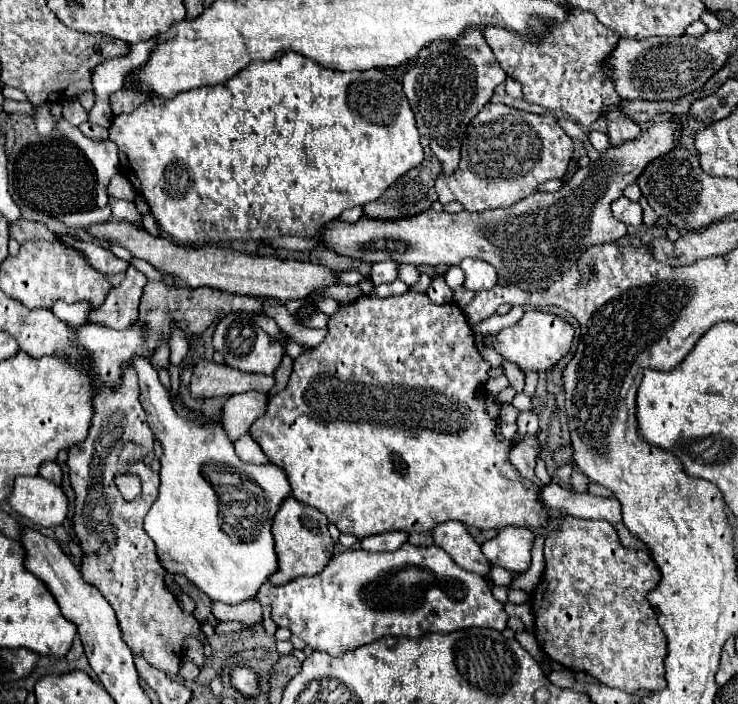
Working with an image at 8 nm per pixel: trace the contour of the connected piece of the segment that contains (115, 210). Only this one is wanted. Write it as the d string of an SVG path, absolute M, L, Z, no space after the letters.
M108 196L108 202L110 202L110 208L112 208L112 216L116 220L124 220L132 226L138 226L142 216L138 214L138 208L134 202L128 202L128 200L118 200L118 198L112 198Z

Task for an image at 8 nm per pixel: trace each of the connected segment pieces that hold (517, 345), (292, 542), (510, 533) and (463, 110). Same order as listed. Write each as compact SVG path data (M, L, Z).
M526 310L524 316L516 324L498 332L494 340L494 350L502 354L508 362L516 364L522 372L546 372L562 356L570 352L572 340L574 340L574 326L568 324L566 320L548 312Z
M288 496L278 508L272 522L272 536L274 536L274 550L278 556L278 568L268 578L272 584L286 584L298 576L314 576L322 572L322 568L332 558L334 542L328 534L326 516L306 504L296 502L292 496Z
M506 526L498 530L498 536L484 542L482 554L490 564L508 568L510 572L526 572L530 568L530 550L534 542L534 532L528 528Z
M468 32L458 44L430 44L404 74L402 86L416 114L416 126L420 134L430 138L430 148L442 164L442 174L448 174L458 166L464 128L490 102L494 88L504 80L504 70L482 32Z

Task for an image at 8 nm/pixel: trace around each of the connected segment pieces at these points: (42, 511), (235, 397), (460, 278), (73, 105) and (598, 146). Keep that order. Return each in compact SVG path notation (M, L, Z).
M18 476L8 504L32 524L44 528L62 524L68 514L68 500L64 492L40 476Z
M258 392L232 394L224 402L220 410L220 424L228 434L230 442L236 442L240 436L244 436L250 430L252 422L266 412L266 404L268 404L268 396Z
M452 268L446 272L446 284L452 288L452 290L458 290L462 288L462 282L464 282L464 274L460 268Z
M74 98L74 100L66 100L64 104L62 104L62 114L64 114L64 118L70 122L70 124L74 124L74 126L80 126L82 122L86 122L88 120L88 114L86 114L86 110L82 108L82 104Z
M590 132L590 144L599 152L605 152L609 148L609 139L605 133Z

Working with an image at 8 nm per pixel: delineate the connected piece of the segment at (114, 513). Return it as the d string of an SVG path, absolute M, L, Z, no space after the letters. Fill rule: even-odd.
M122 364L122 378L118 386L108 388L98 380L94 396L94 416L84 442L68 448L70 484L76 496L74 502L74 530L80 538L80 546L86 552L82 560L82 578L96 586L108 604L114 608L122 638L130 646L134 656L146 658L154 668L168 676L178 674L182 660L184 636L196 634L202 640L200 624L192 614L184 614L176 604L174 594L164 584L166 570L158 562L156 544L144 530L144 516L158 496L160 478L144 462L136 462L136 468L118 464L118 452L122 442L132 440L138 444L140 454L148 454L154 444L154 434L146 422L146 414L140 406L140 386L134 368ZM118 474L136 474L142 482L142 494L134 500L124 500L118 492L114 478Z

